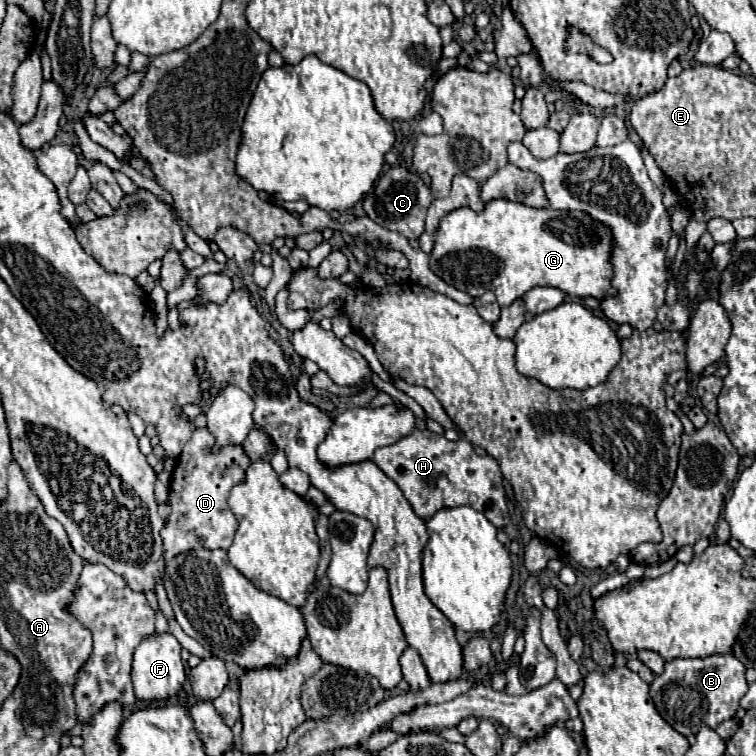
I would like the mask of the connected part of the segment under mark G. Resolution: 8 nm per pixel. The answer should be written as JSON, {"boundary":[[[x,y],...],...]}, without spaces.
{"boundary":[[[493,199],[483,213],[461,207],[441,219],[431,253],[431,269],[445,283],[479,297],[485,291],[497,295],[501,307],[511,305],[533,287],[555,287],[571,297],[607,299],[615,295],[611,285],[613,233],[607,225],[583,211],[533,209],[507,199]]]}

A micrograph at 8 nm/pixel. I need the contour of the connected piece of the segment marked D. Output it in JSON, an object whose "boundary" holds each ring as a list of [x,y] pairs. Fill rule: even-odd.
{"boundary":[[[195,429],[187,445],[183,447],[177,467],[171,477],[169,501],[171,515],[163,527],[163,559],[171,559],[183,551],[191,549],[229,549],[233,543],[233,535],[237,531],[237,519],[227,507],[227,497],[233,485],[245,479],[245,469],[251,459],[245,455],[243,447],[231,445],[219,449],[219,453],[211,453],[215,439],[207,429]]]}

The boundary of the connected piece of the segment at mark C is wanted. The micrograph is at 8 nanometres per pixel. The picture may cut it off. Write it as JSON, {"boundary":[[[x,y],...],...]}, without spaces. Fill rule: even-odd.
{"boundary":[[[401,165],[389,167],[377,181],[375,191],[363,199],[363,209],[371,221],[389,231],[397,231],[407,239],[417,239],[425,231],[425,213],[431,203],[431,191],[415,171]]]}

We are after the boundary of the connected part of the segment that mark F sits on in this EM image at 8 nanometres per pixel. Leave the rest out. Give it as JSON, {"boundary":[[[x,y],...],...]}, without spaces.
{"boundary":[[[167,631],[167,633],[153,633],[147,637],[137,649],[133,659],[133,689],[135,697],[141,701],[165,701],[177,695],[185,683],[185,667],[181,659],[181,643]]]}

